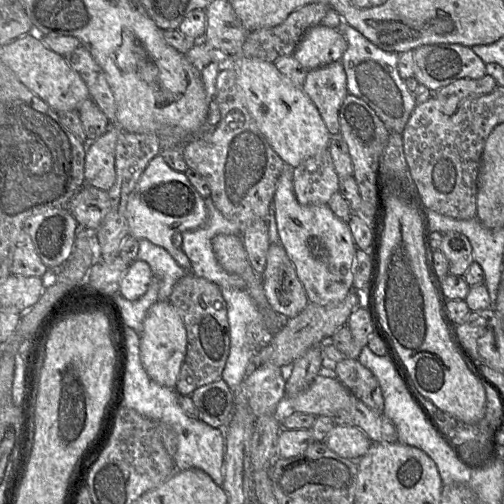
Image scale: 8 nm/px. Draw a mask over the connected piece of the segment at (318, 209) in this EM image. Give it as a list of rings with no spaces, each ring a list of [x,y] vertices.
[[[284,163],[272,200],[280,244],[293,264],[309,302],[318,305],[338,303],[353,289],[352,265],[357,247],[347,222],[338,218],[328,205],[299,204],[293,189],[293,169]]]

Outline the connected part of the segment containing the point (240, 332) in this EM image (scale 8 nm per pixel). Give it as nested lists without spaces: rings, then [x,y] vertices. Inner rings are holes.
[[[220,289],[227,307],[230,332],[230,353],[222,373],[222,380],[234,393],[245,377],[257,368],[252,363],[252,357],[269,341],[269,336],[272,336],[272,334],[266,330],[260,312],[245,289]]]

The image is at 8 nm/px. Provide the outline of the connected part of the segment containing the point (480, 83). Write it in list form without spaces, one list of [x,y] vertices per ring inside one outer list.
[[[486,74],[480,79],[462,78],[432,93],[445,115],[453,115],[460,103],[468,97],[477,97],[491,93],[497,86],[496,80]]]

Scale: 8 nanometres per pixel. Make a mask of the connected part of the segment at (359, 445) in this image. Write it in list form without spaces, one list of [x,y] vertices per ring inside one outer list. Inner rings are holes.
[[[335,425],[324,443],[339,456],[359,460],[370,449],[372,441],[357,426]]]

